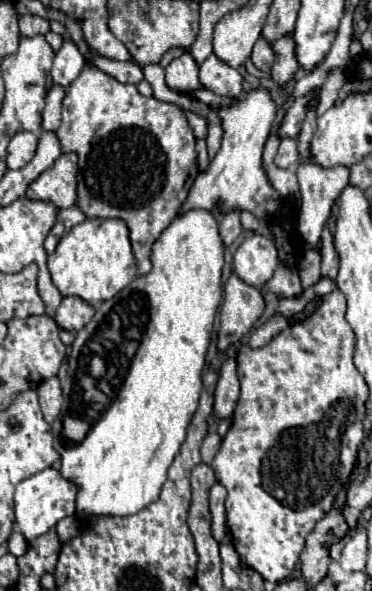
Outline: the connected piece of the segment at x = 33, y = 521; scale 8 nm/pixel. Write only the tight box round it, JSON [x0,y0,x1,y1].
[16,468,76,542]

